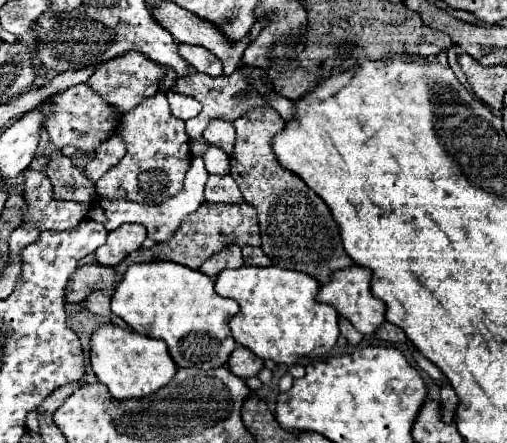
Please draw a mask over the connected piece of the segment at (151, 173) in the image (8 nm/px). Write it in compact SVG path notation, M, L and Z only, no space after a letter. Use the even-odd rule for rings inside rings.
M162 91L156 93L122 117L116 131L126 145L126 155L116 167L112 167L96 181L98 195L106 195L110 199L122 197L144 205L158 205L182 189L184 175L190 169L192 159L190 137L184 131L184 121L170 113L168 99L164 95L166 93Z

